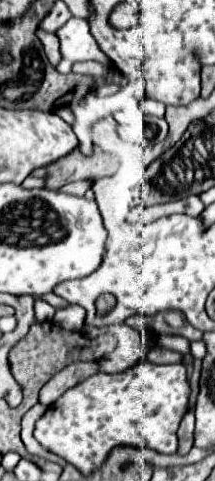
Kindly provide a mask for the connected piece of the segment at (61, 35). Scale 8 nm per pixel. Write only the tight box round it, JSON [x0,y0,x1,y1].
[56,17,110,73]

